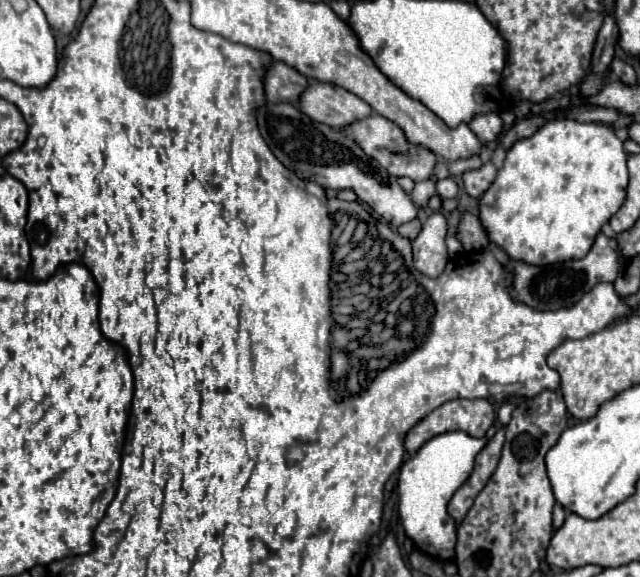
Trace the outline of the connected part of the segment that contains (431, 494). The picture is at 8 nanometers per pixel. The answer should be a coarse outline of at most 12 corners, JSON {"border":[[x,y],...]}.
{"border":[[446,432],[404,462],[406,534],[438,560],[455,555],[448,500],[486,438]]}

